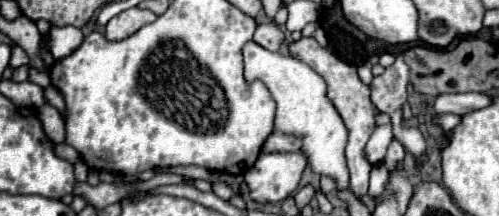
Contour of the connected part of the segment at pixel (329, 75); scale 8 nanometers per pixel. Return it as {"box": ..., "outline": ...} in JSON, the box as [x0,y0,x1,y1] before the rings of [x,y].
{"box":[289,38,377,198],"outline":[[[301,38],[297,42],[289,44],[289,52],[293,58],[309,64],[325,82],[329,88],[329,102],[333,104],[333,108],[337,108],[339,116],[345,120],[345,128],[349,128],[349,140],[347,140],[347,148],[345,148],[345,158],[347,158],[347,168],[349,168],[349,190],[357,196],[363,198],[367,194],[367,186],[369,186],[369,170],[371,164],[365,160],[363,156],[363,148],[367,144],[369,134],[375,128],[375,114],[377,108],[373,106],[373,102],[369,100],[369,86],[365,86],[359,76],[357,76],[357,68],[343,62],[337,54],[333,54],[329,48],[321,48],[315,38]]]}

